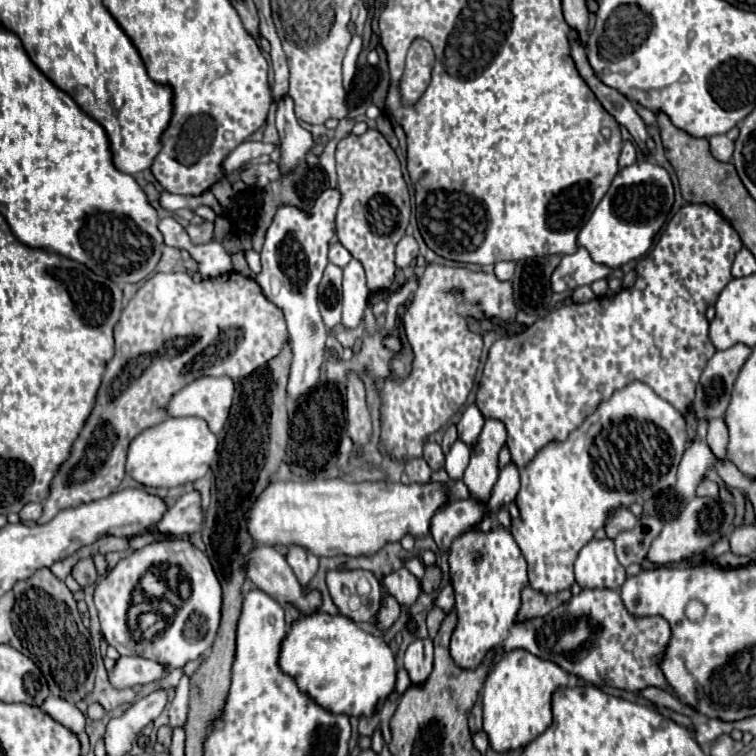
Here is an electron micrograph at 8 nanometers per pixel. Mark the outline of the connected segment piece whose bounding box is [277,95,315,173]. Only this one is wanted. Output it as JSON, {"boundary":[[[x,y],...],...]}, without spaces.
{"boundary":[[[289,95],[277,103],[277,131],[279,131],[279,149],[281,149],[281,167],[287,173],[291,167],[295,167],[301,159],[305,159],[305,153],[313,147],[313,137],[309,131],[305,131],[297,117],[295,117],[295,103]]]}

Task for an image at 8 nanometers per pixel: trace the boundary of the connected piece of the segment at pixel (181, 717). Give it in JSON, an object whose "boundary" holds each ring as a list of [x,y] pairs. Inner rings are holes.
{"boundary":[[[183,677],[175,689],[175,699],[169,709],[171,727],[183,727],[187,721],[187,711],[189,711],[189,679]]]}

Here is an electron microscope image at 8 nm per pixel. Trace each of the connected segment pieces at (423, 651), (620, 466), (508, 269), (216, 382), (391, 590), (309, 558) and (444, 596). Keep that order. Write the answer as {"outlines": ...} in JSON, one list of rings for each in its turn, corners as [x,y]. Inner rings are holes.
{"outlines":[[[[431,639],[413,641],[405,651],[403,667],[407,669],[413,685],[425,683],[425,679],[429,679],[429,671],[433,671],[433,641]]],[[[633,381],[633,383],[629,383],[625,389],[615,391],[613,397],[611,397],[609,401],[603,401],[603,403],[599,405],[599,409],[597,409],[591,417],[587,417],[585,423],[583,423],[579,429],[575,429],[565,441],[545,445],[545,447],[537,453],[537,457],[521,471],[521,491],[519,491],[517,499],[515,499],[521,515],[519,515],[519,519],[513,519],[513,527],[511,527],[511,533],[513,533],[515,541],[517,541],[523,557],[525,557],[527,563],[529,563],[529,585],[531,585],[533,589],[545,593],[545,595],[551,595],[551,593],[557,593],[557,591],[563,591],[563,589],[571,589],[571,585],[575,583],[575,577],[573,577],[573,561],[577,559],[579,551],[593,539],[595,531],[597,531],[597,529],[603,529],[609,513],[611,513],[613,509],[629,507],[629,505],[633,505],[633,503],[643,505],[647,499],[655,497],[659,491],[665,491],[665,489],[673,487],[673,485],[675,485],[677,467],[679,467],[679,463],[681,463],[681,455],[685,453],[685,447],[687,447],[687,423],[685,423],[685,417],[683,417],[671,403],[667,403],[665,399],[661,399],[651,387],[647,387],[645,383],[639,383],[639,381]]],[[[501,261],[501,263],[495,265],[495,275],[497,275],[497,279],[501,279],[501,281],[509,281],[511,275],[513,275],[513,269],[515,269],[515,263],[511,263],[511,261]]],[[[201,377],[183,387],[167,405],[171,417],[201,417],[213,433],[219,433],[233,403],[233,381],[229,377]]],[[[405,567],[399,571],[393,571],[389,575],[383,575],[381,585],[389,595],[393,595],[405,607],[411,607],[421,593],[419,581]]],[[[289,547],[287,563],[291,565],[297,579],[303,585],[311,581],[311,577],[317,573],[317,567],[319,567],[319,559],[311,551],[305,551],[305,547]]],[[[445,585],[439,593],[439,597],[435,599],[435,605],[441,607],[445,613],[449,613],[453,609],[453,603],[455,603],[453,601],[453,589],[451,589],[451,585]]]]}

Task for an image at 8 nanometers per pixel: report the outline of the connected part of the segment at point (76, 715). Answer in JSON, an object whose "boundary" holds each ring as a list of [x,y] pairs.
{"boundary":[[[49,695],[45,699],[45,703],[41,705],[41,709],[45,713],[49,713],[55,721],[59,721],[61,725],[65,725],[67,729],[71,729],[73,733],[81,733],[85,731],[85,715],[77,709],[75,703],[69,703],[61,697]]]}

